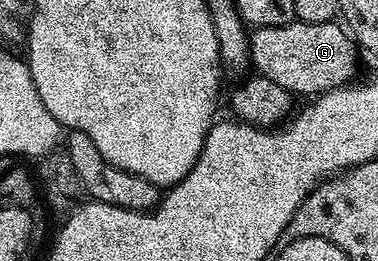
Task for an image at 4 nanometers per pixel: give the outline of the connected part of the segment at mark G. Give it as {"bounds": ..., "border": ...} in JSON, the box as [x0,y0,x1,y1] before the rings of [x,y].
{"bounds":[250,22,359,97],"border":[[[341,22],[299,23],[283,27],[259,27],[250,35],[250,63],[259,75],[276,81],[295,97],[317,97],[344,87],[358,71],[359,48]]]}

